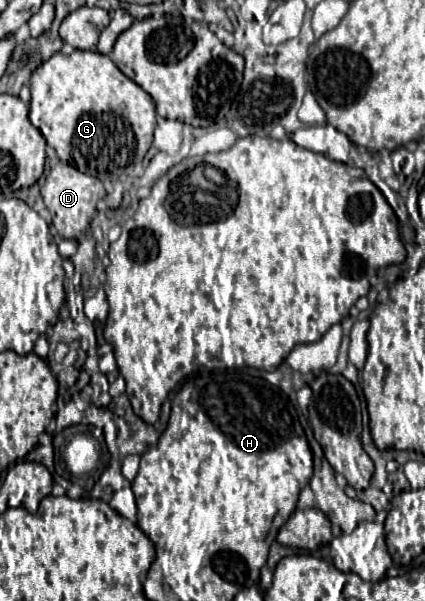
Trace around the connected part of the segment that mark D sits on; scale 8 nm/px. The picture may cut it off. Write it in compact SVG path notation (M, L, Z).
M59 161L55 167L51 167L51 171L45 179L45 185L41 187L41 197L45 201L47 211L51 213L53 227L57 229L57 233L65 239L79 239L79 237L83 237L85 229L89 227L91 217L97 211L95 209L97 201L101 197L105 197L105 189L97 177L85 175L85 173L77 171L75 167Z

